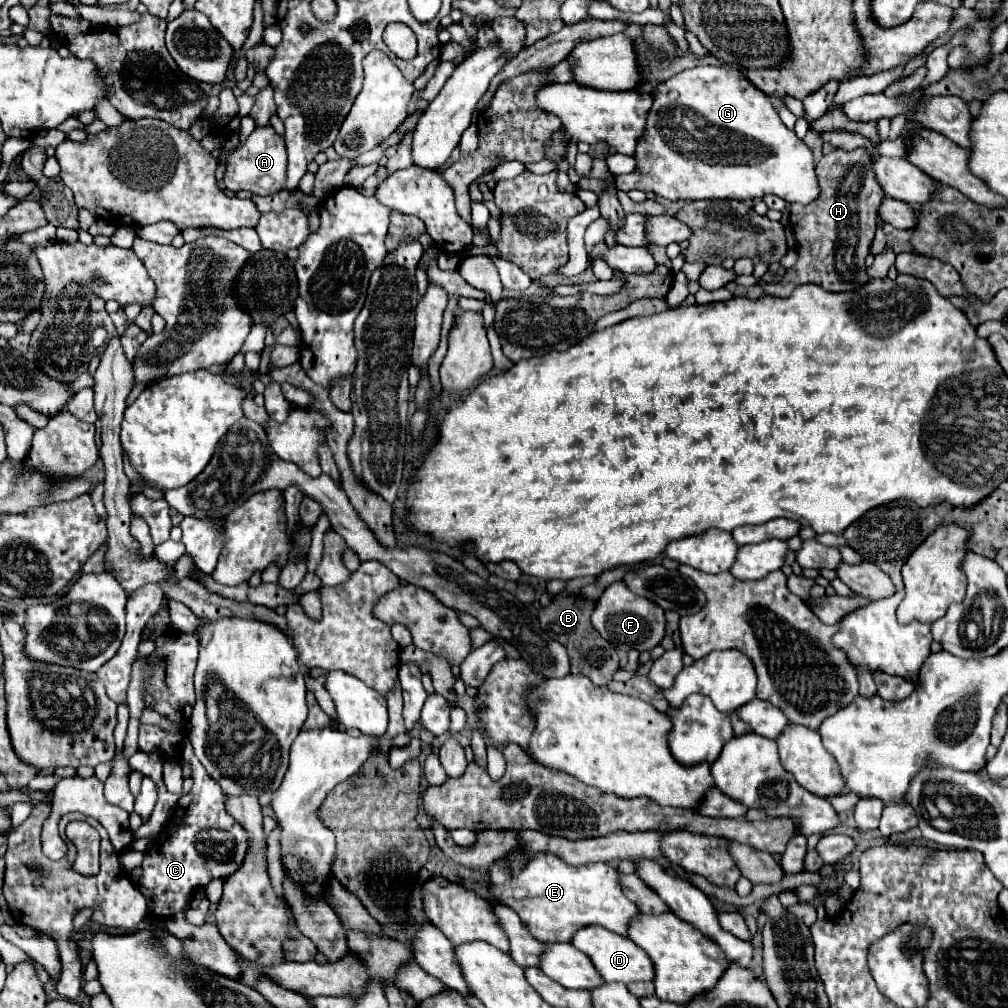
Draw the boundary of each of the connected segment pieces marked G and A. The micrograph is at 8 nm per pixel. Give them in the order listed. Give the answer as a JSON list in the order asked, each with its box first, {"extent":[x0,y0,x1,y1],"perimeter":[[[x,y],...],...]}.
[{"extent":[615,66,819,204],"perimeter":[[[697,66],[683,70],[653,90],[653,106],[647,114],[645,134],[635,148],[635,170],[615,178],[619,190],[655,192],[669,200],[747,200],[763,194],[777,194],[787,202],[809,204],[817,198],[819,186],[811,150],[777,116],[777,110],[741,70],[731,66]]]},{"extent":[225,126,287,196],"perimeter":[[[271,126],[255,128],[247,142],[229,158],[225,172],[225,186],[233,192],[249,190],[253,194],[271,196],[285,190],[287,184],[287,152],[283,140],[275,134]]]}]

